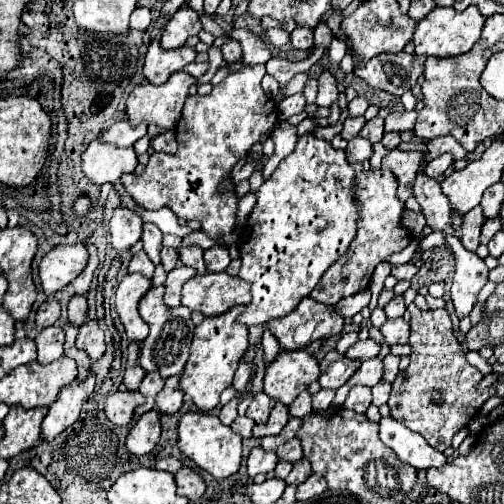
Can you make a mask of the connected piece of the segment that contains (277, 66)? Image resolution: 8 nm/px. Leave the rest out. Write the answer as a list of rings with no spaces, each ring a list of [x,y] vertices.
[[[318,47],[308,59],[299,62],[286,61],[286,59],[280,59],[280,57],[272,57],[265,64],[266,71],[284,87],[290,77],[294,77],[298,73],[308,72],[310,67],[315,65],[324,53],[325,49]]]

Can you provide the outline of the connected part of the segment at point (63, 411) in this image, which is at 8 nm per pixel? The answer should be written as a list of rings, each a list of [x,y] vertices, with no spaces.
[[[90,373],[90,377],[84,383],[74,381],[72,385],[62,389],[58,401],[48,409],[48,415],[42,421],[42,439],[50,443],[64,429],[74,425],[80,417],[84,401],[92,391],[94,391],[94,373]]]

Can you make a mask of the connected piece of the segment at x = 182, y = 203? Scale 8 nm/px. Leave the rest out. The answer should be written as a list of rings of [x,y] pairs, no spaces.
[[[238,59],[228,63],[228,75],[208,95],[188,97],[182,119],[176,125],[178,153],[154,153],[142,175],[124,175],[122,181],[128,195],[148,211],[168,207],[180,219],[198,219],[202,231],[224,245],[236,243],[240,233],[236,227],[238,197],[234,191],[216,193],[216,189],[232,167],[250,153],[252,145],[272,135],[278,121],[276,105],[270,103],[270,97],[260,87],[262,77],[264,65],[244,65]]]

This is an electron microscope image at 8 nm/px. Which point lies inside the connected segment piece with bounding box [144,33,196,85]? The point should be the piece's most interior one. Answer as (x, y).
(160, 63)

